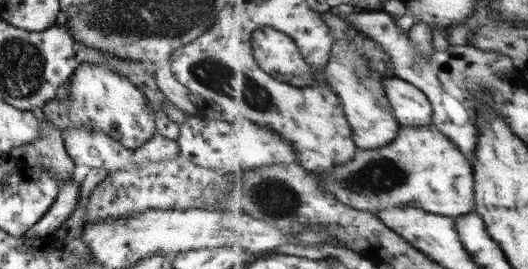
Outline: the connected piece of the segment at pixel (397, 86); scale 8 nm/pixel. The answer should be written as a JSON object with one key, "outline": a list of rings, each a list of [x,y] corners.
{"outline":[[[386,76],[384,85],[395,116],[402,126],[420,127],[432,124],[432,101],[417,85],[398,76]]]}

